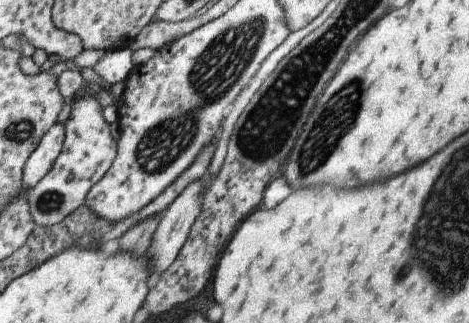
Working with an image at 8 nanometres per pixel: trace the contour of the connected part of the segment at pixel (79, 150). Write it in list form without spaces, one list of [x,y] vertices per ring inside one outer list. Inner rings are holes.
[[[95,82],[86,83],[79,93],[73,95],[70,116],[63,123],[65,140],[60,155],[52,169],[33,188],[27,190],[30,213],[37,226],[60,223],[84,204],[90,189],[106,175],[117,156],[117,141],[112,138],[110,124],[102,117],[103,107],[94,96],[101,87]]]

